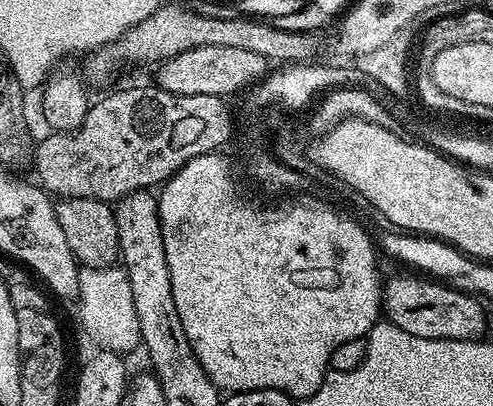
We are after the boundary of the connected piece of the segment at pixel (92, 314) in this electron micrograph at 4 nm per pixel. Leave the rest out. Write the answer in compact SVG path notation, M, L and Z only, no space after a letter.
M115 264L108 268L81 267L78 271L76 305L78 305L78 318L82 321L82 330L95 342L95 347L120 355L125 355L126 350L139 349L142 340L140 320L136 316L136 304L132 304L132 284L128 284L128 276L121 265Z

